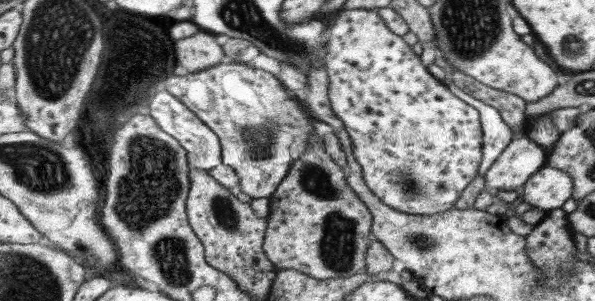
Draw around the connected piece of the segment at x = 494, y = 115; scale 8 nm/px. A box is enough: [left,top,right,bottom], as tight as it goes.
[443,77,516,177]

